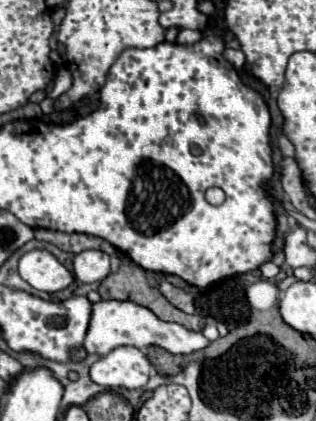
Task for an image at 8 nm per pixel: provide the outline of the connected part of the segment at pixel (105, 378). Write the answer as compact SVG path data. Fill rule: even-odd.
M120 346L90 366L92 382L104 388L140 388L153 391L156 388L146 388L152 372L158 374L153 365L150 371L148 358L134 346Z

